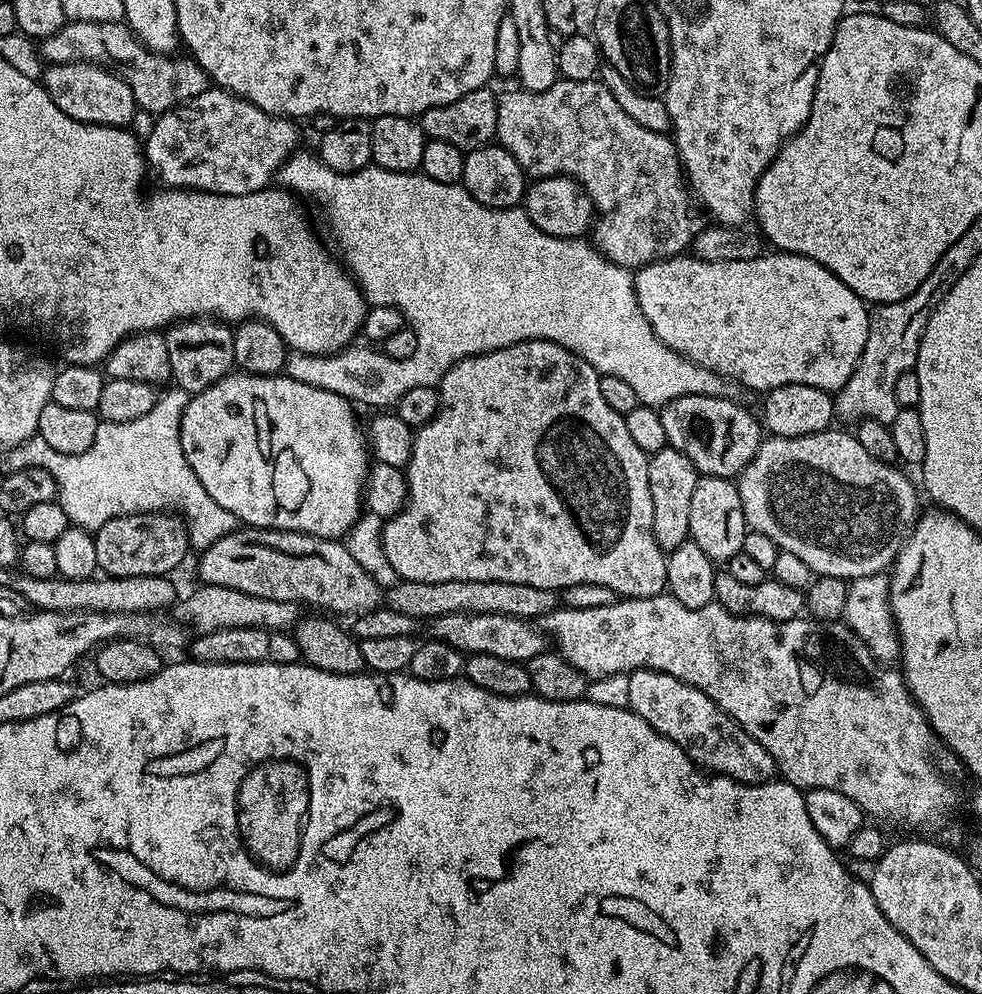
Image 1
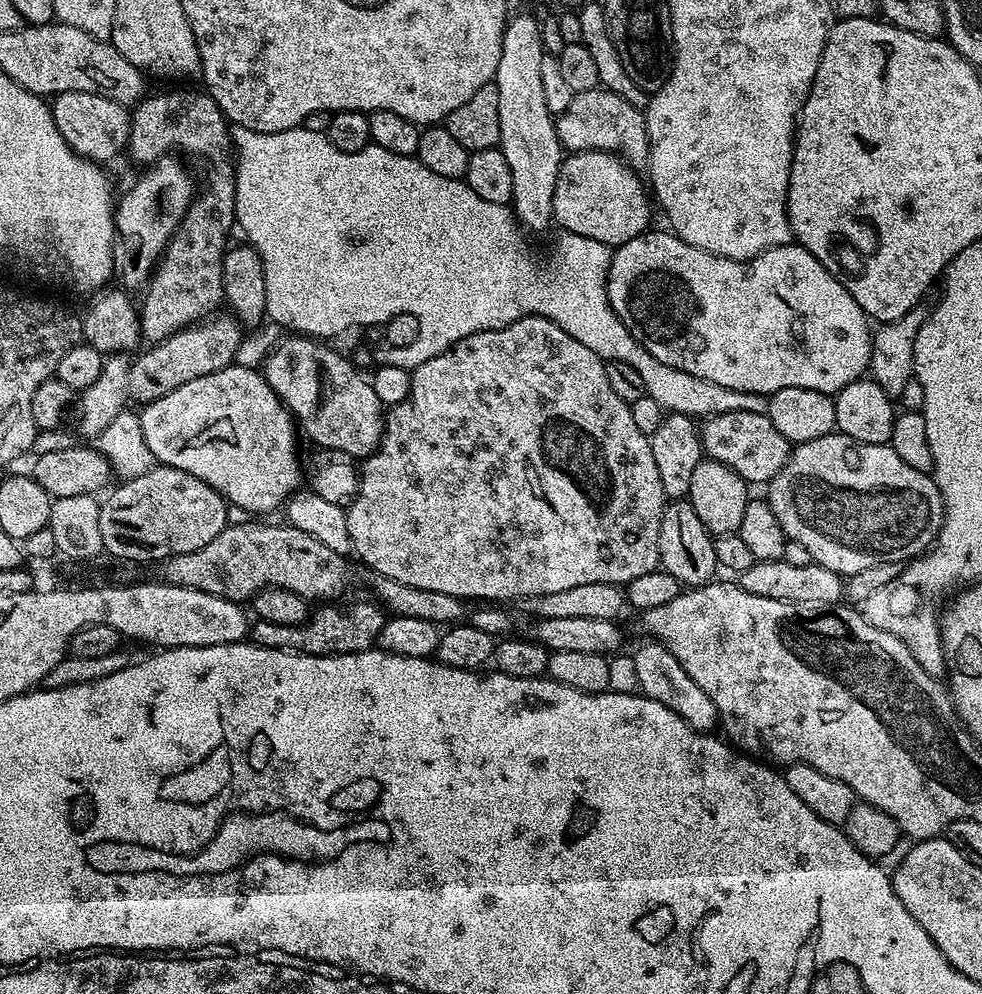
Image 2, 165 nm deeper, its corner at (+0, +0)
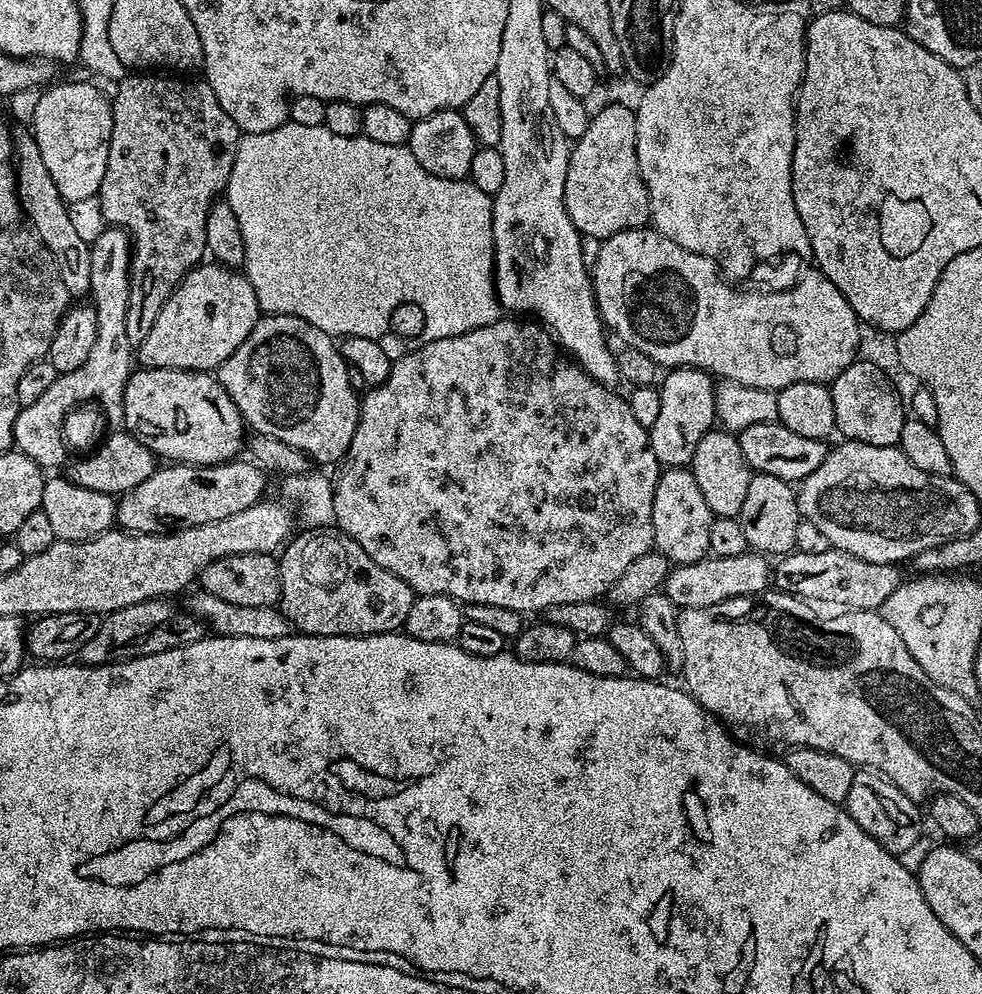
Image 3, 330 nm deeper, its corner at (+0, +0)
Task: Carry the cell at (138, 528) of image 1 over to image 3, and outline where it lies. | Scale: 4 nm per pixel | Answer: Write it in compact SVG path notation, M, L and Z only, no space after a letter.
M248 458L211 466L168 462L116 500L116 524L126 532L154 534L218 522L257 504L265 495L264 479L265 471Z

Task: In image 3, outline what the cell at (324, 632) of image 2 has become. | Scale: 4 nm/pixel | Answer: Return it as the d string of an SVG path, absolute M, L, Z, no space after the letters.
M335 527L309 528L301 532L301 536L299 536L299 534L293 535L291 539L283 545L282 551L278 556L278 564L281 569L308 568L308 576L304 572L285 571L280 582L278 607L280 613L292 621L297 633L305 636L373 636L374 634L399 632L403 629L404 623L406 622L406 614L410 614L410 606L415 602L417 593L413 592L410 586L406 586L406 582L402 578L398 578L394 574L390 574L390 570L378 566L378 562L374 562L370 558L370 554L366 554L366 550L362 550L362 546L358 546L358 542L354 542L354 538L350 538L345 532L339 531Z

